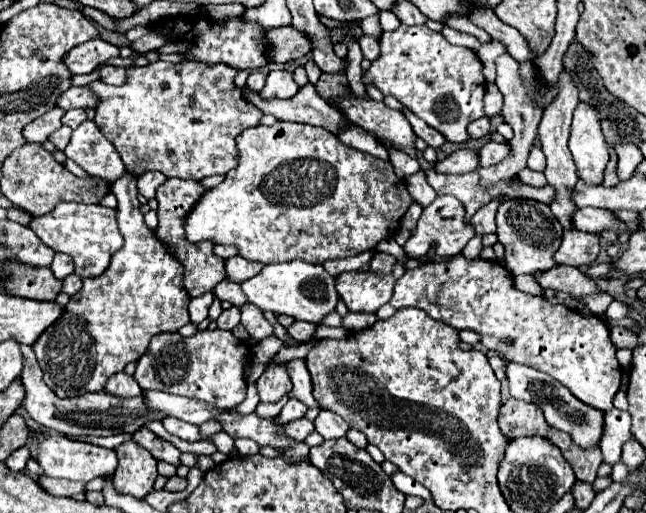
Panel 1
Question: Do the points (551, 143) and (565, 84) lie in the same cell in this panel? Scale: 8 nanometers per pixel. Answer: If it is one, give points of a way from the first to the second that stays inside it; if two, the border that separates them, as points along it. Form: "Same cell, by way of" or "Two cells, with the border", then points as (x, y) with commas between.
Same cell, by way of (556, 112)

